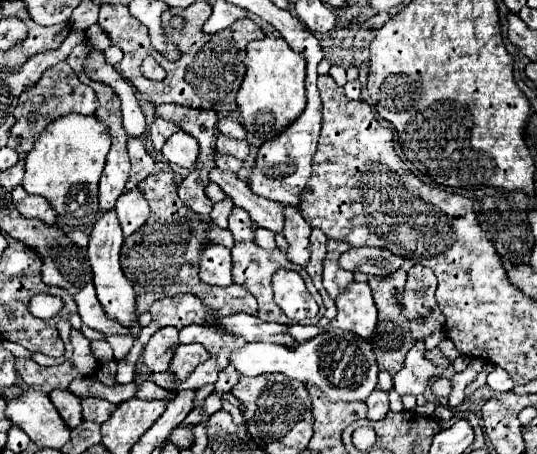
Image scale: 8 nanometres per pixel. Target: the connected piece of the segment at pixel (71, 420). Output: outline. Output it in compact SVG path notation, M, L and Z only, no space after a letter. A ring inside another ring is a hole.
M54 390L50 394L50 400L70 430L82 422L82 406L80 406L78 396L74 396L68 390Z

